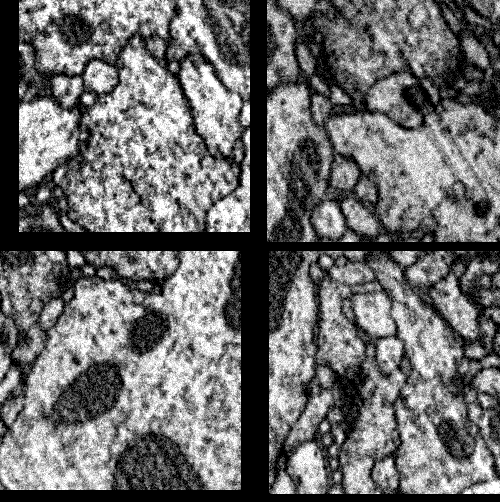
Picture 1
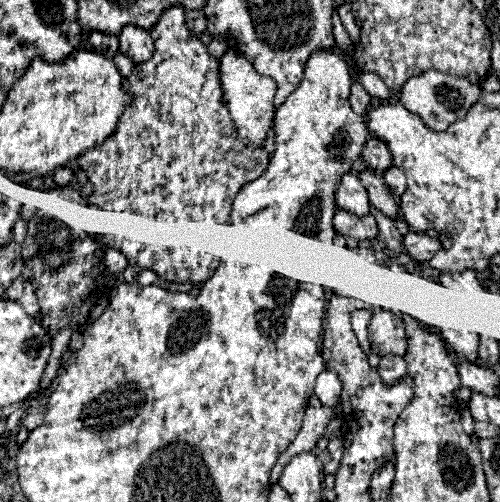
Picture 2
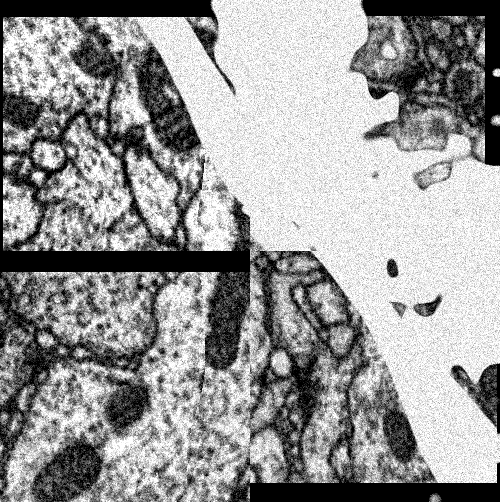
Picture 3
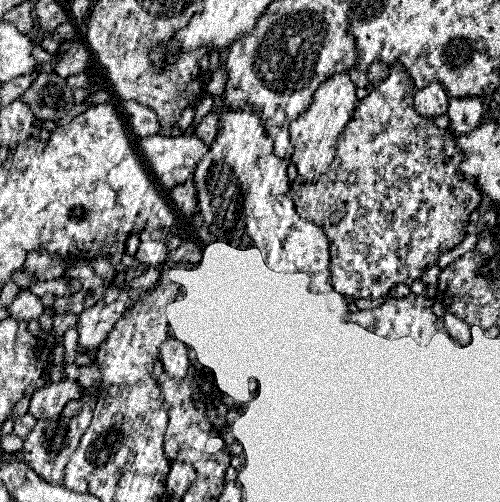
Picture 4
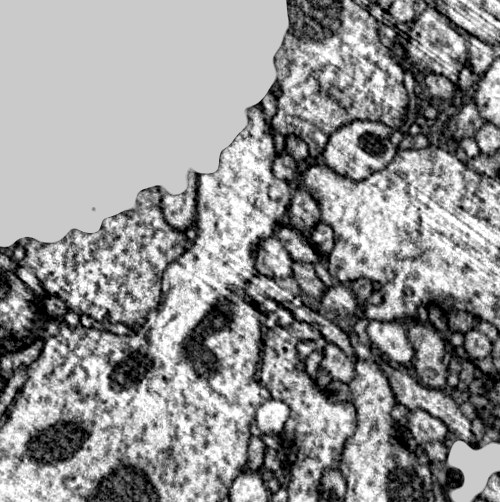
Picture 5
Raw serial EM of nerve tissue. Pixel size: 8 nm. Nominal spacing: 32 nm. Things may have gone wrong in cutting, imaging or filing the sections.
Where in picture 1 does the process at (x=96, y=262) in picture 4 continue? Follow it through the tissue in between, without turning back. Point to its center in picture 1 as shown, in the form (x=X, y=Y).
(x=463, y=315)

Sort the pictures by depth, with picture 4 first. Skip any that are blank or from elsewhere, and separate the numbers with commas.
4, 1, 3, 2, 5

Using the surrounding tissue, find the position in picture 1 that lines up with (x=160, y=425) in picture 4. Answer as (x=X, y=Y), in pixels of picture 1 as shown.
(x=403, y=421)

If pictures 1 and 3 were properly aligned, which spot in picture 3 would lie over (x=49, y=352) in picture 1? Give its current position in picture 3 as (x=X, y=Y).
(x=28, y=430)

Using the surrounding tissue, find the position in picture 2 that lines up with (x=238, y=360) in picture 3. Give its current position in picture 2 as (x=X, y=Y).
(x=290, y=337)

